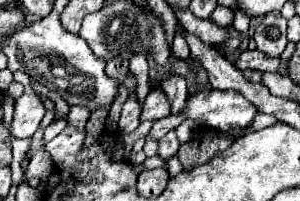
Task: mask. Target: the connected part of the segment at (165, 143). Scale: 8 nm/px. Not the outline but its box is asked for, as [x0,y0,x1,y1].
[159,131,179,163]

